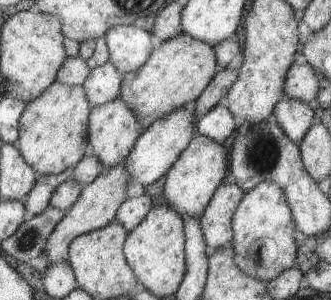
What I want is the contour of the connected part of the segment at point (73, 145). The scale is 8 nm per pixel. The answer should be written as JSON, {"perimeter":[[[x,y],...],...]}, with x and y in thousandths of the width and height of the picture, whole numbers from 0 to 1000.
{"perimeter":[[[166,273],[124,327],[88,340],[63,393],[63,467],[51,487],[118,587],[178,587],[196,567],[227,567],[263,520],[287,513],[269,467],[281,367],[287,353],[269,340],[257,287],[202,287],[184,273]]]}

